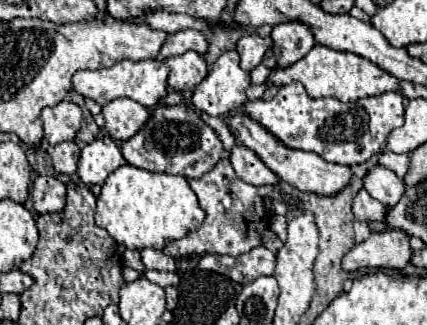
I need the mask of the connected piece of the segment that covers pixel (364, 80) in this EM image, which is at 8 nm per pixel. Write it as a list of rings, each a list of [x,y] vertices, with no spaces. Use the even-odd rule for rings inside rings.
[[[314,45],[310,49],[310,53],[306,57],[302,57],[300,61],[296,61],[294,65],[284,67],[284,69],[274,69],[262,85],[250,85],[246,89],[248,101],[260,99],[268,85],[284,87],[284,85],[290,85],[292,81],[300,81],[310,97],[316,97],[316,99],[318,97],[336,97],[344,103],[372,97],[372,95],[382,95],[388,91],[398,91],[398,79],[388,75],[386,71],[378,69],[374,63],[368,63],[368,59],[364,59],[360,55],[344,53],[344,51],[334,51],[324,45]]]

